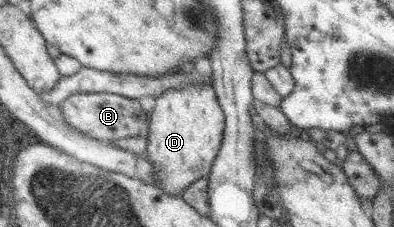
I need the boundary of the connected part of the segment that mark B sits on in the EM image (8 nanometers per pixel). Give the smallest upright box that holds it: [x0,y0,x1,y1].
[62,93,150,143]

